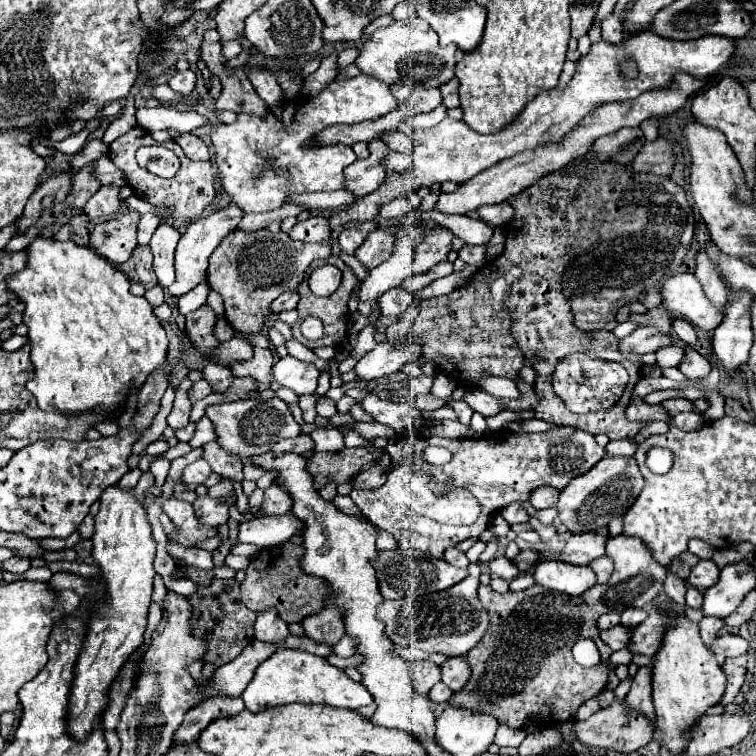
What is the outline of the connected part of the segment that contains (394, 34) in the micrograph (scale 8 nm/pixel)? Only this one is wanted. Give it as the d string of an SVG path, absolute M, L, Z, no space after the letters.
M411 17L405 21L393 21L387 27L379 27L369 41L363 43L363 49L357 57L357 67L361 73L377 77L381 81L389 83L407 83L417 87L415 83L433 79L435 87L441 83L447 83L455 75L455 55L457 55L457 45L441 47L439 45L439 35L421 19L421 17Z

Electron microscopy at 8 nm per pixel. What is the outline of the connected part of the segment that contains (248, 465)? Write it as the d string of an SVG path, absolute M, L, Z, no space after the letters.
M243 459L243 475L245 475L245 479L253 479L253 481L257 481L263 473L265 473L263 467L259 467L257 463L251 463L249 459Z

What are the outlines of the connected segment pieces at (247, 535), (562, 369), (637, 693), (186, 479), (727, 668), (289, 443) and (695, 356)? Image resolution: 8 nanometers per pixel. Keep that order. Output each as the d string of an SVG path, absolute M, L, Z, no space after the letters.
M293 513L285 515L261 515L253 521L245 521L239 527L239 541L253 543L257 547L275 547L289 541L303 531L305 525Z
M585 353L565 355L553 371L555 393L563 399L565 405L569 405L569 411L577 411L577 413L589 413L589 411L613 407L621 399L627 383L629 383L629 375L621 367L621 363L605 361Z
M645 665L639 667L637 675L633 677L633 685L631 691L625 697L625 703L633 709L641 709L643 713L649 713L649 719L655 721L655 709L653 709L653 701L651 701L651 669L653 665Z
M197 461L197 463L191 463L191 465L187 465L185 469L183 469L183 483L185 485L189 485L189 487L197 487L197 485L201 485L207 477L211 475L211 467L209 467L209 463L207 461Z
M741 655L741 657L733 657L733 659L725 661L723 671L727 673L727 689L725 689L725 695L721 699L721 705L731 703L735 699L735 695L739 693L743 681L745 681L747 663L749 663L749 655Z
M299 435L299 437L293 437L293 439L285 439L285 441L277 441L277 445L271 447L273 455L279 457L279 455L285 455L285 453L305 453L313 449L313 441L309 435Z
M693 347L685 349L685 359L679 363L679 369L689 377L689 379L703 379L711 371L711 363L697 353Z

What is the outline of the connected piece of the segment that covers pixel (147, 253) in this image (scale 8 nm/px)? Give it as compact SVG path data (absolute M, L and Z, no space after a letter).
M137 245L129 257L129 261L121 263L121 271L141 283L145 289L151 289L157 285L157 277L153 273L153 267L151 267L151 261L153 261L153 255L151 255L151 249L149 247L141 247Z

